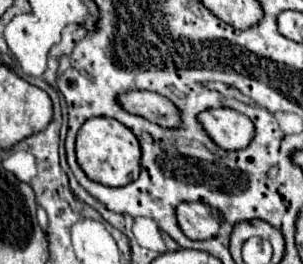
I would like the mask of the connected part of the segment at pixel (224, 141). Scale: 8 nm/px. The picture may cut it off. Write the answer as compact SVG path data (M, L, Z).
M206 109L198 115L198 121L208 137L224 151L244 149L254 137L252 121L234 109Z

